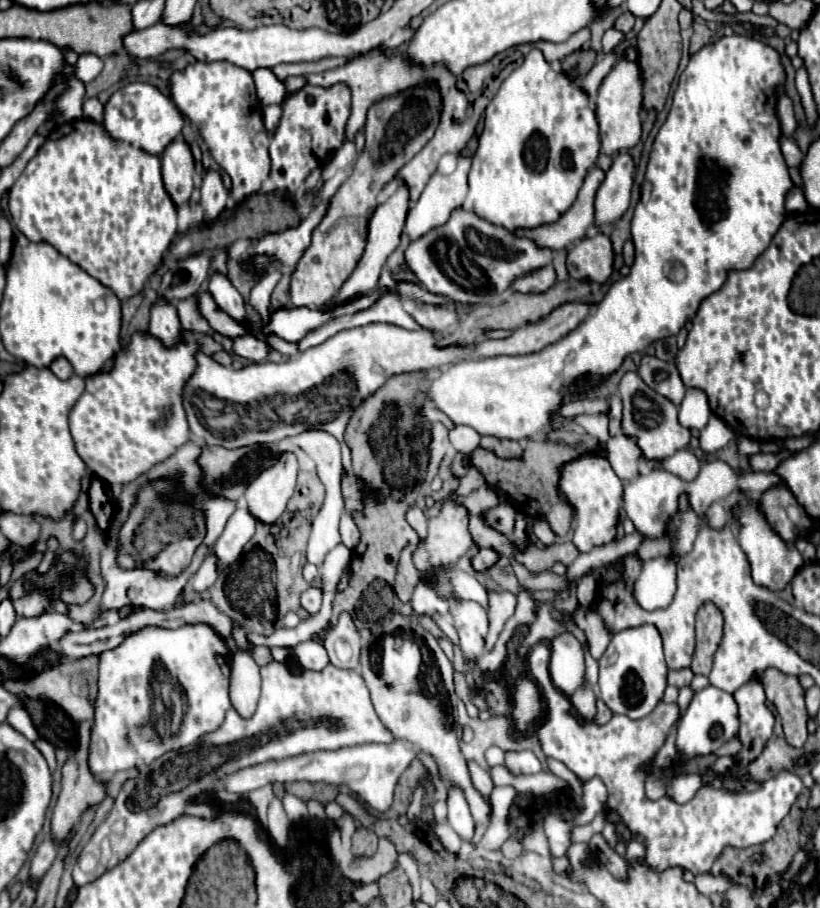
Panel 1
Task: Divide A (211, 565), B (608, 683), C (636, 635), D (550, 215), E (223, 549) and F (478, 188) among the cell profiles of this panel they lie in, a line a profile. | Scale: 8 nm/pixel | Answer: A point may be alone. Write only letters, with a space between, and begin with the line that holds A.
A
B C
D F
E

